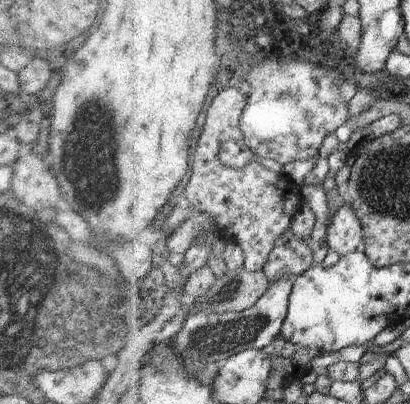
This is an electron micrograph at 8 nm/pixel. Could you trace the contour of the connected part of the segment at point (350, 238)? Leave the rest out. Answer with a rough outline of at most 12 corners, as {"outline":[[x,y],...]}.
{"outline":[[342,203],[328,230],[344,257],[364,248],[364,224]]}

